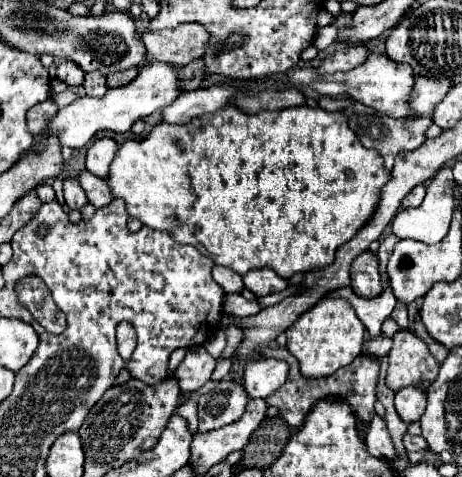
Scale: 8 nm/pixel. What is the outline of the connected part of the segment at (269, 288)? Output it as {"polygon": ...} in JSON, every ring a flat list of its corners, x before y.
{"polygon":[[259,268,251,270,243,276,245,288,249,288,257,296,267,296,273,292,283,292,289,286,287,278,279,278,279,274,271,268]]}

